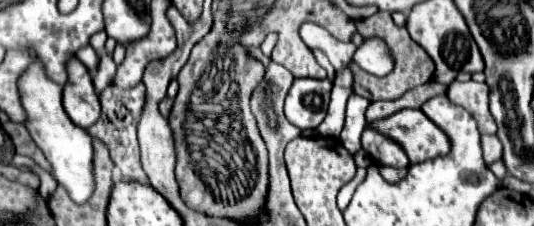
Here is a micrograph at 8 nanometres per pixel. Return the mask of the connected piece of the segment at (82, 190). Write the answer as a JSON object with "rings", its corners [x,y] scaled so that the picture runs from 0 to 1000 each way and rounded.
{"rings":[[[60,270],[52,305],[37,341],[37,438],[49,491],[49,571],[64,633],[79,659],[82,695],[97,730],[101,792],[124,827],[131,872],[142,898],[161,898],[176,845],[176,774],[172,774],[172,615],[165,580],[142,562],[124,491],[116,482],[116,385],[86,341],[82,288],[75,270]]]}

